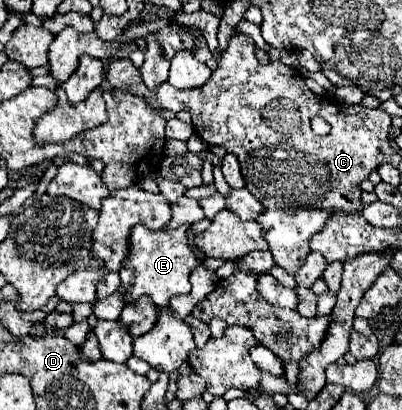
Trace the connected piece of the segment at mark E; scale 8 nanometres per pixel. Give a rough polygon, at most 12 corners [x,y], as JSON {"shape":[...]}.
{"shape":[[136,225],[120,271],[126,303],[190,293],[188,225]]}

